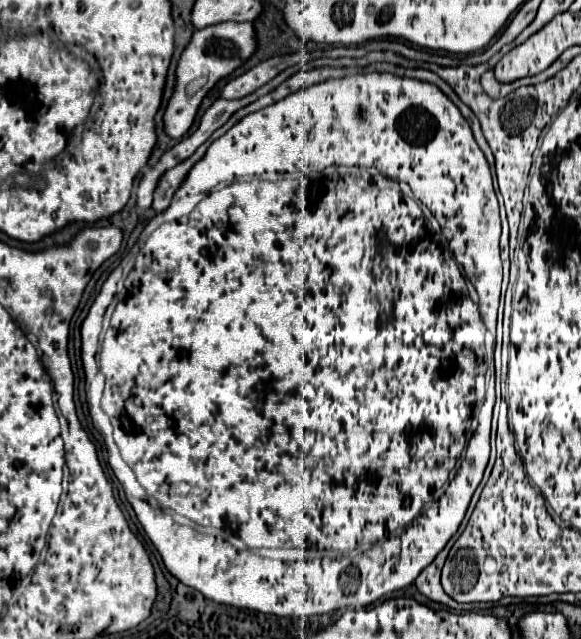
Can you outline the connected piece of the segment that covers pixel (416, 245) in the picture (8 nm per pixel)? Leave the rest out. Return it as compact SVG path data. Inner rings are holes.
M361 73L361 75L347 75L347 77L341 77L341 79L327 79L327 81L323 81L323 83L317 83L317 85L311 85L311 87L307 87L307 89L301 89L301 91L295 91L295 93L293 93L293 95L289 95L289 97L285 97L285 99L283 99L283 101L277 101L277 103L273 103L273 105L269 105L269 107L265 107L265 109L261 109L261 111L257 111L257 113L251 113L251 115L247 115L247 117L245 117L245 119L241 119L241 121L239 121L239 123L237 123L237 125L235 125L235 127L231 127L231 129L229 129L229 131L227 131L227 133L225 133L225 135L223 135L223 137L219 137L219 139L217 139L217 141L215 141L215 143L213 143L213 145L211 145L211 147L209 147L209 149L207 149L207 155L205 155L205 157L203 157L203 159L201 159L201 161L199 161L199 163L197 163L197 165L195 165L195 167L193 167L193 169L191 169L191 173L189 173L189 177L187 177L187 179L185 179L185 181L183 181L183 185L181 185L181 189L179 189L179 191L176 191L176 192L175 192L175 195L174 195L174 196L173 196L173 199L172 199L172 201L171 201L171 204L170 204L170 206L169 206L169 207L168 207L168 209L167 209L167 210L165 210L165 211L163 211L163 212L161 212L161 213L158 213L158 214L157 214L157 215L156 215L156 216L155 216L155 217L154 217L154 218L152 218L152 219L151 219L151 220L150 220L150 221L149 221L149 222L148 222L148 224L147 224L147 225L146 225L146 227L145 227L145 228L144 228L144 229L143 229L143 231L142 231L142 233L141 233L141 235L140 235L140 237L139 237L139 239L138 239L138 241L137 241L137 242L136 242L136 244L135 244L135 245L134 245L134 246L133 246L133 248L132 248L132 249L131 249L131 250L129 250L129 251L128 251L128 252L126 252L126 253L125 253L125 254L124 254L124 256L123 256L123 257L122 257L122 259L121 259L121 262L120 262L120 264L119 264L119 265L118 265L118 266L117 266L117 267L116 267L116 268L115 268L115 269L121 269L121 277L119 277L119 281L117 281L117 285L115 285L115 287L111 287L111 283L113 283L113 281L115 281L115 277L117 277L117 273L115 273L115 275L111 275L111 273L110 273L110 275L109 275L109 276L108 276L108 278L107 278L107 279L106 279L106 281L105 281L105 282L104 282L104 284L103 284L103 285L102 285L102 288L101 288L101 290L100 290L100 292L99 292L99 294L98 294L98 296L97 296L97 297L96 297L96 299L95 299L95 301L94 301L94 303L93 303L93 304L92 304L92 306L91 306L91 308L90 308L90 310L89 310L89 312L88 312L88 315L87 315L87 319L85 319L85 323L99 323L99 321L103 321L103 323L101 323L101 327L81 327L81 339L83 339L83 345L81 345L81 355L95 355L95 353L97 353L97 365L99 365L99 373L97 373L97 377L95 377L95 379L97 379L97 383L99 383L99 385L101 385L101 389L97 389L97 387L93 387L93 385L91 385L91 387L89 387L89 385L88 385L88 387L87 387L87 401L88 401L88 405L89 405L89 409L91 409L91 405L97 405L97 407L99 407L99 409L105 409L105 413L107 413L107 415L109 415L109 417L111 417L111 421L109 421L109 419L107 419L107 415L105 415L105 413L103 413L103 415L101 415L101 411L99 411L99 409L95 409L95 407L93 407L93 413L91 413L91 415L93 415L93 423L95 423L95 427L97 427L97 429L99 429L99 431L101 431L101 435L103 435L103 437L105 437L105 444L106 444L106 447L107 447L107 451L108 451L108 462L109 462L109 465L110 465L110 466L111 466L111 468L112 468L112 470L113 470L113 471L115 471L115 475L117 475L117 479L119 479L119 481L121 481L121 485L123 485L123 489L125 489L125 495L127 495L127 501L129 501L129 503L130 503L130 504L131 504L131 506L132 506L132 507L133 507L133 509L134 509L134 511L135 511L135 513L137 513L137 517L139 517L139 522L140 522L140 523L141 523L141 525L143 525L143 529L145 529L145 533L147 533L147 537L149 537L149 539L151 539L151 543L153 543L153 545L155 545L155 547L157 547L157 551L159 551L159 553L161 553L161 557L163 557L163 563L165 563L165 567L167 567L167 569L169 569L169 571L171 571L171 573L173 573L173 575L175 575L175 577L177 577L177 579L179 579L179 581L181 581L181 583L185 583L185 585L187 585L187 587L193 587L193 589L197 589L197 591L201 591L201 593L203 593L203 595L205 595L205 597L207 597L207 599L213 599L213 601L217 601L217 603L227 603L227 605L233 605L233 607L243 607L243 609L253 609L253 611L261 611L261 613L269 613L269 615L281 615L281 617L295 617L295 618L296 618L296 617L297 617L297 618L302 618L302 617L313 617L313 615L327 615L327 613L333 613L333 611L337 611L337 609L349 609L349 607L351 607L351 609L361 609L361 607L367 607L367 605L371 605L371 603L373 603L373 601L377 601L377 599L381 599L381 597L383 597L383 595L385 595L385 593L391 593L391 591L399 591L399 589L403 589L403 587L407 587L407 585L411 585L411 583L413 583L413 581L415 581L415 579L417 579L417 575L419 575L419 573L421 573L421 571L423 571L423 569L425 569L425 567L427 567L427 565L429 565L429 563L431 563L431 561L433 561L433 559L435 559L435 555L437 555L437 553L439 553L439 551L441 551L441 549L443 549L443 547L445 547L445 545L447 545L447 541L449 541L449 539L451 539L451 537L453 537L453 533L457 533L457 529L459 529L459 525L461 525L461 521L463 521L463 517L465 517L465 511L467 511L467 507L469 507L469 501L471 501L471 497L469 497L469 493L471 493L471 491L475 491L475 489L477 489L477 485L479 485L479 483L481 483L481 479L483 479L483 471L485 471L485 467L487 467L487 463L488 463L488 461L489 461L489 457L490 457L490 451L491 451L491 447L490 447L490 434L491 434L491 422L492 422L492 415L493 415L493 407L494 407L494 404L495 404L495 397L496 397L496 395L495 395L495 367L494 367L494 348L495 348L495 339L496 339L496 324L497 324L497 309L499 309L499 303L500 303L500 295L501 295L501 283L502 283L502 278L503 278L503 273L502 273L502 261L501 261L501 258L500 258L500 245L499 245L499 243L500 243L500 237L501 237L501 219L500 219L500 212L499 212L499 203L497 203L497 196L496 196L496 194L495 194L495 191L493 191L493 183L491 183L491 169L489 169L489 163L487 163L487 159L485 159L485 155L483 155L483 151L481 151L481 149L479 149L479 145L477 145L477 141L475 141L475 137L473 137L473 131L471 131L471 127L469 127L469 123L467 123L467 119L465 119L465 117L463 117L463 115L461 115L461 111L459 111L459 109L457 109L457 105L455 105L455 103L453 103L453 101L451 101L451 99L449 99L449 97L447 97L447 95L445 95L445 93L443 93L443 91L441 91L441 89L439 89L439 87L437 87L437 85L433 85L433 83L427 83L427 81L419 81L419 79L407 79L407 77L397 77L397 75L391 75L391 73L365 73L365 75L363 75L363 73ZM465 279L466 279L466 281L470 281L470 282L471 282L471 283L472 283L472 284L473 284L473 287L475 287L475 289L477 289L477 293L478 293L478 295L479 295L479 301L478 301L478 302L474 302L474 303L473 303L473 301L471 301L471 299L469 299L469 293L467 293L467 285L465 285ZM476 413L477 413L477 421L478 421L478 426L477 426L477 428L476 428L476 430L475 430L475 431L474 431L474 432L473 432L473 434L472 434L472 435L471 435L471 439L469 439L469 429L471 429L471 420L472 420L472 419L473 419L473 418L474 418L474 416L475 416L475 415L476 415ZM465 447L466 447L466 451L465 451L465 454L464 454L464 455L463 455L463 457L462 457L462 459L461 459L461 462L460 462L460 465L459 465L459 469L457 469L457 475L455 475L455 479L453 479L453 481L451 481L451 483L449 483L449 487L447 487L447 489L445 489L445 491L443 491L443 485L445 485L445 483L447 483L447 477L449 477L449 473L451 473L451 469L453 469L453 467L455 467L455 463L457 463L457 459L460 459L460 458L461 458L461 453L462 453L462 452L463 452L463 451L464 451L464 449L465 449Z

